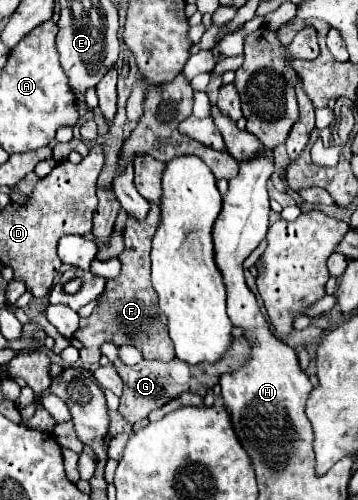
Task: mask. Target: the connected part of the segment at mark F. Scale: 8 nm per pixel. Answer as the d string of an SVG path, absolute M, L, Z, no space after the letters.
M149 203L149 215L139 221L129 215L127 225L123 229L125 251L119 255L123 269L115 279L109 279L105 285L103 295L99 297L93 313L87 319L79 321L79 329L75 331L75 339L81 341L81 361L83 363L99 363L101 359L101 345L113 343L133 345L143 353L143 359L157 359L157 361L171 361L173 359L173 341L169 339L169 329L165 323L165 315L157 311L157 293L151 287L151 239L155 235L159 223L159 205Z

